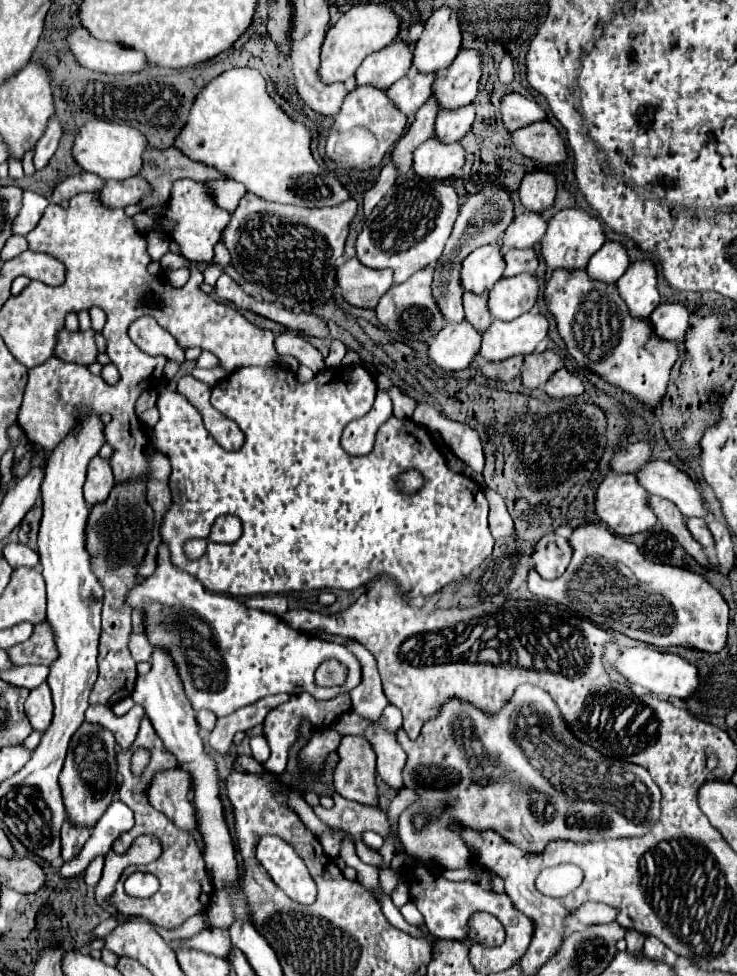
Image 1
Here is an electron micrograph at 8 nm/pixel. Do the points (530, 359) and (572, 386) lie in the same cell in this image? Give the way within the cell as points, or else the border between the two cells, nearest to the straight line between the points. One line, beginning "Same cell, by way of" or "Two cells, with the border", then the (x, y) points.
Two cells, with the border (544, 389), (545, 384), (549, 381), (549, 378), (551, 378), (551, 376), (557, 370), (560, 370), (562, 367), (566, 365)

